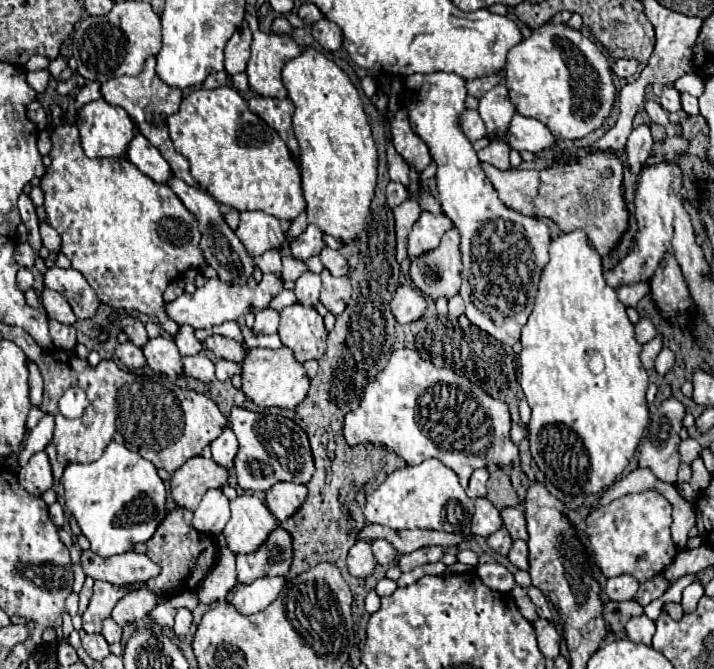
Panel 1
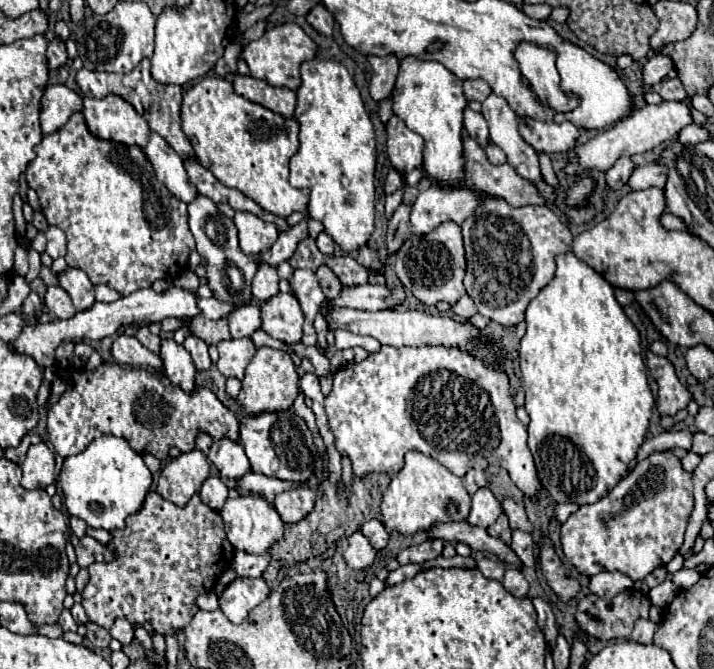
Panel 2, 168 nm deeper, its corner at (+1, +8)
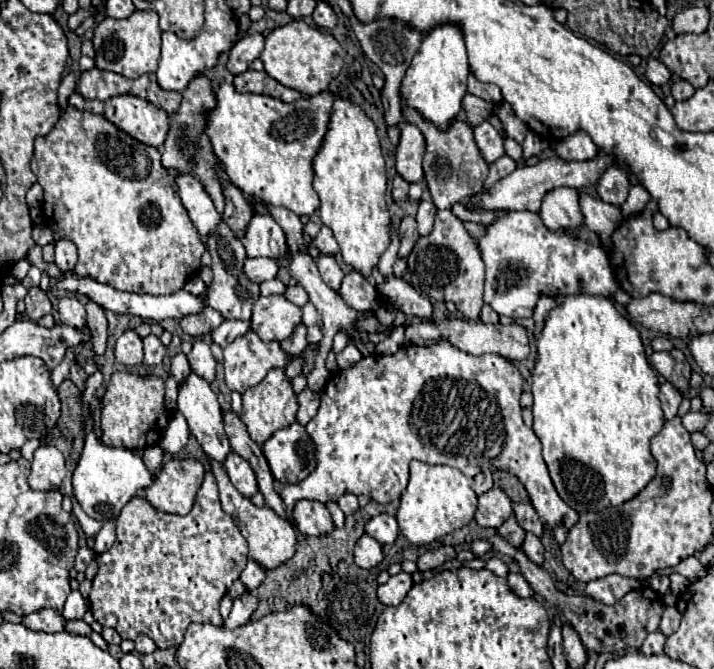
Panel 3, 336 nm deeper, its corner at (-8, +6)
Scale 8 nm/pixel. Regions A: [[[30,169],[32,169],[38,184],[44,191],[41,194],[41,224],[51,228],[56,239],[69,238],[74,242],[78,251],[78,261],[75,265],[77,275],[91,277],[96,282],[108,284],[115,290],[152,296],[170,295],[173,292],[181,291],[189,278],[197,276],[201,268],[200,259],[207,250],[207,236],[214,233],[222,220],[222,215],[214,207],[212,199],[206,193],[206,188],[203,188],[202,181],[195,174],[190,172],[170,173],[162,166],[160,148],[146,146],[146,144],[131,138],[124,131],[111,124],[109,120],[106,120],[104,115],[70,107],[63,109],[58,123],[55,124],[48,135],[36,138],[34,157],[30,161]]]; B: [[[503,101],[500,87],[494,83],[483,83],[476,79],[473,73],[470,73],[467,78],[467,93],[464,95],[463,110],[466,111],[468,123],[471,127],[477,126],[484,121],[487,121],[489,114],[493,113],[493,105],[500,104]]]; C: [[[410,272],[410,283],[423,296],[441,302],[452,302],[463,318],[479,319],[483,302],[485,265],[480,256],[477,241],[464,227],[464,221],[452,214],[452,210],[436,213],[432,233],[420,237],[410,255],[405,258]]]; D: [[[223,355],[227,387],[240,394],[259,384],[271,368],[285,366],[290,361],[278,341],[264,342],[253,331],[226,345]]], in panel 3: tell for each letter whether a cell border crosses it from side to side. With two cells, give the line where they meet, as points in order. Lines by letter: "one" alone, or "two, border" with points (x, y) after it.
A: two, border (174, 174), (175, 186), (182, 206), (205, 243)
B: two, border (467, 93), (473, 93), (493, 104)
C: one
D: one

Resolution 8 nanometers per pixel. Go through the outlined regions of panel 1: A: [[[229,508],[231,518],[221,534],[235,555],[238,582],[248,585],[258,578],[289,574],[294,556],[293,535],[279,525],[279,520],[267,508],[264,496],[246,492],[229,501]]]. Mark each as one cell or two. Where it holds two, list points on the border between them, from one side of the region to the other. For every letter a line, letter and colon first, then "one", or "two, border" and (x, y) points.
A: two, border (279, 525), (267, 535), (252, 553), (238, 553), (235, 555)

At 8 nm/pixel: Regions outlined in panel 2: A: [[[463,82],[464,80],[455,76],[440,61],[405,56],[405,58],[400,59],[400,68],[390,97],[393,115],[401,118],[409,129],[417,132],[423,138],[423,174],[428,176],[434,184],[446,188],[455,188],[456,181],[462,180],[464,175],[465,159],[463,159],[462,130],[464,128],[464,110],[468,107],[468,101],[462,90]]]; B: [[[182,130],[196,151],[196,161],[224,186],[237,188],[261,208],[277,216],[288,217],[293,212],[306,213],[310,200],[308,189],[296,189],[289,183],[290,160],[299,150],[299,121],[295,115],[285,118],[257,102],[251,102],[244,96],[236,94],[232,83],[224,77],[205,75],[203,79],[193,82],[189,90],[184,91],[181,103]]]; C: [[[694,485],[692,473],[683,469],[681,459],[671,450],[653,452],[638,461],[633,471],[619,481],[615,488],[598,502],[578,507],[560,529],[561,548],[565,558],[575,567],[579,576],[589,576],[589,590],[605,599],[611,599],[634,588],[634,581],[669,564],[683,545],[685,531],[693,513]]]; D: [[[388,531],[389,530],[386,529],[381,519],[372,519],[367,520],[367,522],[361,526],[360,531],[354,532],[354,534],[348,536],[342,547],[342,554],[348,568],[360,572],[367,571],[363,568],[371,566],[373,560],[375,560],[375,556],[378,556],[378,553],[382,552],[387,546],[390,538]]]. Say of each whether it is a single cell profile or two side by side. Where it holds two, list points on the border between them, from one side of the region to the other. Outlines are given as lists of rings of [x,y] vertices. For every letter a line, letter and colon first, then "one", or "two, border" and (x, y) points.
A: one
B: one
C: two, border (590, 577), (599, 571), (615, 570), (625, 573), (633, 581)
D: two, border (360, 531), (368, 542), (377, 553)

